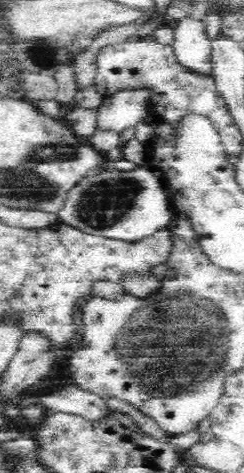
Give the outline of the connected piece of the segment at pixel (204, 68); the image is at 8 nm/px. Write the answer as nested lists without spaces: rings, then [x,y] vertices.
[[[185,20],[174,28],[174,33],[172,49],[176,61],[187,73],[212,78],[212,43],[205,37],[205,25]]]

